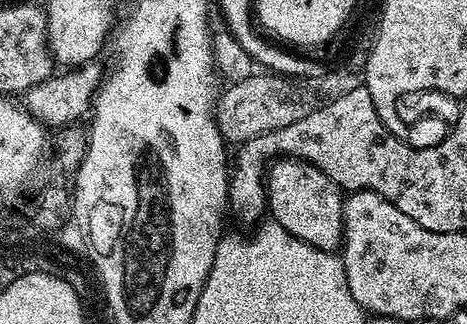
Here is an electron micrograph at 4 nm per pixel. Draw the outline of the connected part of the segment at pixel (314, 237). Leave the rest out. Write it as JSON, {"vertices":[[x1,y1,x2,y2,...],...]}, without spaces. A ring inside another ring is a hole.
{"vertices":[[280,158,266,172,266,208,271,219,294,238,323,252,335,253,344,238,344,201,341,189,322,170,304,160]]}

